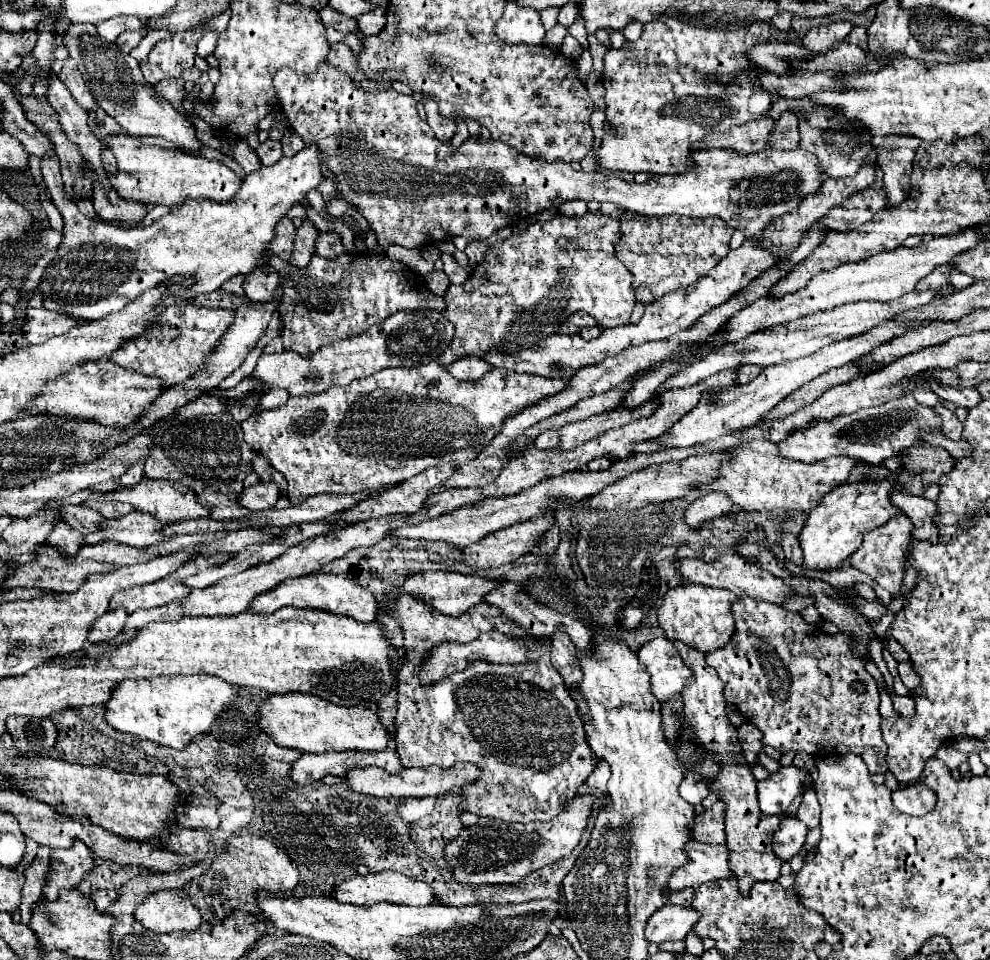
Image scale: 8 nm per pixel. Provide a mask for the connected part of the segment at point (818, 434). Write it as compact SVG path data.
M905 394L895 402L885 402L871 410L857 410L855 414L839 414L831 420L813 422L803 430L793 432L785 442L779 442L779 452L785 458L801 462L819 462L829 456L851 456L855 460L877 464L917 444L923 428L941 430L941 416L933 408L919 404L913 394Z

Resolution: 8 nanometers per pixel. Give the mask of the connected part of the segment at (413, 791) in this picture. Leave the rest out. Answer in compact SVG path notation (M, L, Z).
M459 762L453 768L439 768L439 766L431 766L431 768L405 768L397 774L389 774L387 770L381 770L377 766L369 766L369 768L355 768L347 772L347 782L353 790L363 792L363 794L373 794L373 796L385 796L385 798L425 798L425 796L445 796L447 792L455 792L461 790L463 786L467 786L467 782L475 782L475 778L479 778L479 774L483 774L483 770L479 770L479 766L471 764L471 762Z

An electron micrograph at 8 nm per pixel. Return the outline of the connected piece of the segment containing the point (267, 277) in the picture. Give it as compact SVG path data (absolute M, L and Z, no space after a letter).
M259 264L251 274L245 276L243 288L251 302L275 302L275 294L279 290L279 274L273 270L265 272L265 264Z

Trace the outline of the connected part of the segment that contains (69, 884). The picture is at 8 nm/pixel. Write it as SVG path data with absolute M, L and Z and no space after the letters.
M75 842L69 850L53 850L51 874L43 888L45 898L55 902L55 898L59 898L59 890L75 890L93 868L95 860L83 842Z

